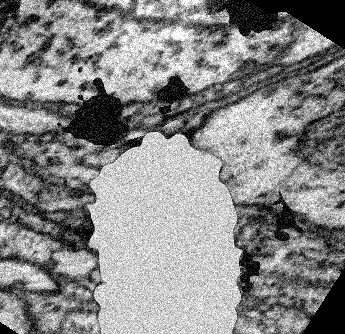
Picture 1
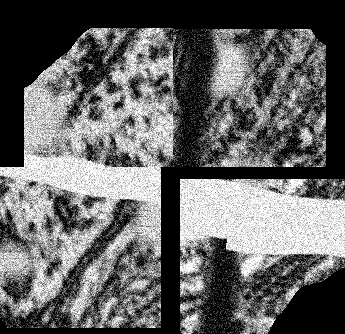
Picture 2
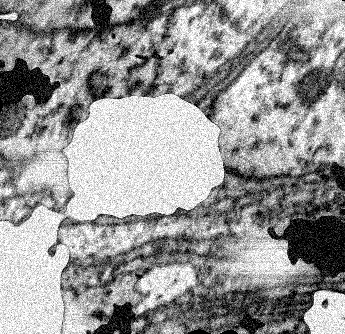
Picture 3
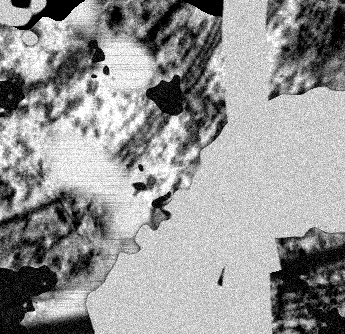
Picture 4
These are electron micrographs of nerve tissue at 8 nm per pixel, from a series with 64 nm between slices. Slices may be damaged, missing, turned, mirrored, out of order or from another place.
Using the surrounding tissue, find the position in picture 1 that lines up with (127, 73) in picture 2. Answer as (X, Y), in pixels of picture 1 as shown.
(148, 41)

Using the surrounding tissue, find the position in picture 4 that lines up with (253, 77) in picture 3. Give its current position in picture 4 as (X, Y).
(176, 130)

